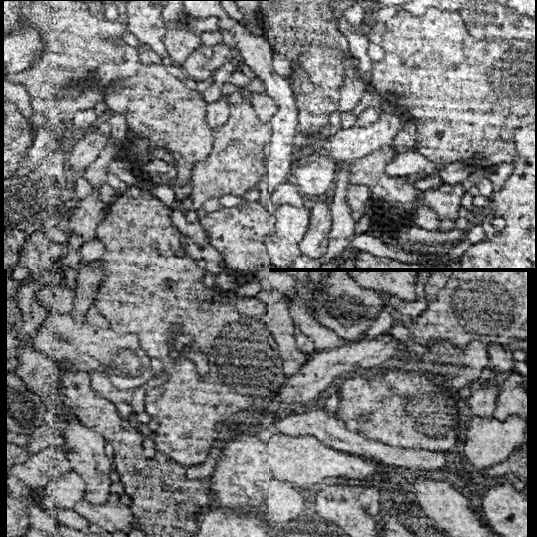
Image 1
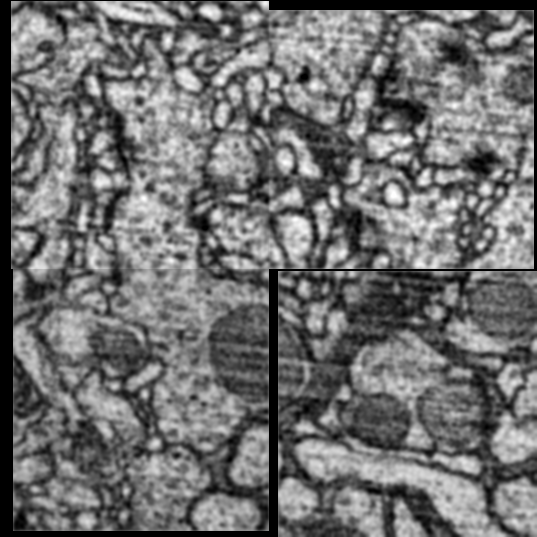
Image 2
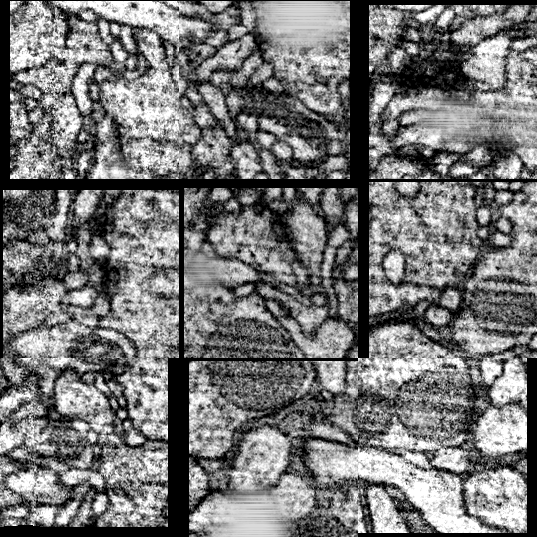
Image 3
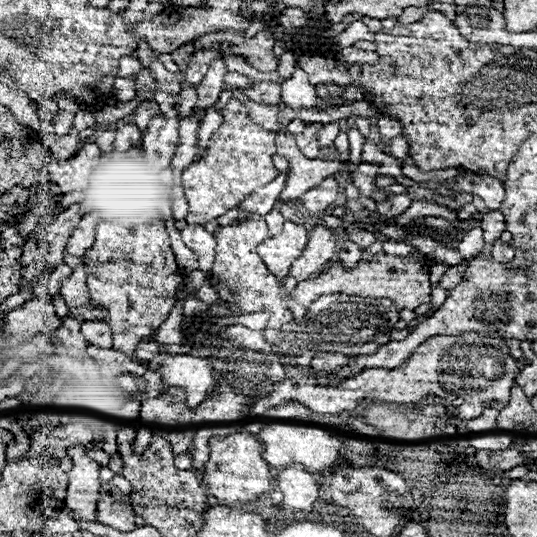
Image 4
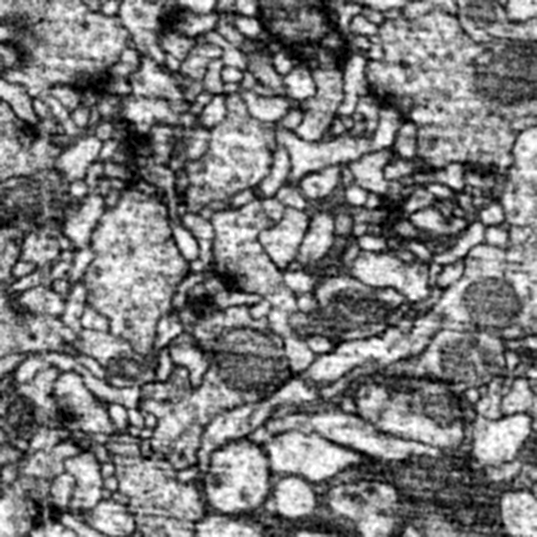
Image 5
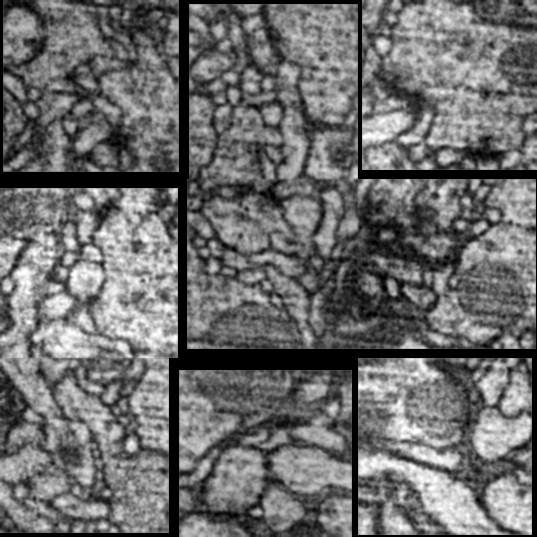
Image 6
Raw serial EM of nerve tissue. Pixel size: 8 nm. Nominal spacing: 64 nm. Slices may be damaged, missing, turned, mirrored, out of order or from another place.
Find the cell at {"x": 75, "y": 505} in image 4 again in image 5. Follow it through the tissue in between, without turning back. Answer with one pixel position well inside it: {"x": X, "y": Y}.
{"x": 85, "y": 467}

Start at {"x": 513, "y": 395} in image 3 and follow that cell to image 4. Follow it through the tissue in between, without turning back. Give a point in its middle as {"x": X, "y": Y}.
{"x": 519, "y": 414}

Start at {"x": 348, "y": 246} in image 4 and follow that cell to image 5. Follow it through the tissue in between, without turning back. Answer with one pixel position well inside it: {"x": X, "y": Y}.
{"x": 349, "y": 310}

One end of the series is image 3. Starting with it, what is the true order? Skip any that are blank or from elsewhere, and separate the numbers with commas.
3, 2, 6, 1, 5, 4

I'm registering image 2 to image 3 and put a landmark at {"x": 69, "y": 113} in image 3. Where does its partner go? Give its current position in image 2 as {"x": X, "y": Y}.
{"x": 70, "y": 113}

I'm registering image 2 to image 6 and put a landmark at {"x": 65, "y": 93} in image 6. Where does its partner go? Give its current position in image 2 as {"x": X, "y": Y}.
{"x": 73, "y": 102}

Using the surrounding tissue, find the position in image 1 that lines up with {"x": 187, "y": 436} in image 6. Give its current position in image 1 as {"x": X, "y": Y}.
{"x": 199, "y": 425}

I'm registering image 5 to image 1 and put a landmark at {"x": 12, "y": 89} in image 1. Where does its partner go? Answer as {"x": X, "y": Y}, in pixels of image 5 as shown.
{"x": 9, "y": 89}

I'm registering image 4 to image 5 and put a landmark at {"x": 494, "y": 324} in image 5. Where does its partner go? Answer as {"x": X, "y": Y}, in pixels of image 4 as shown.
{"x": 494, "y": 330}

